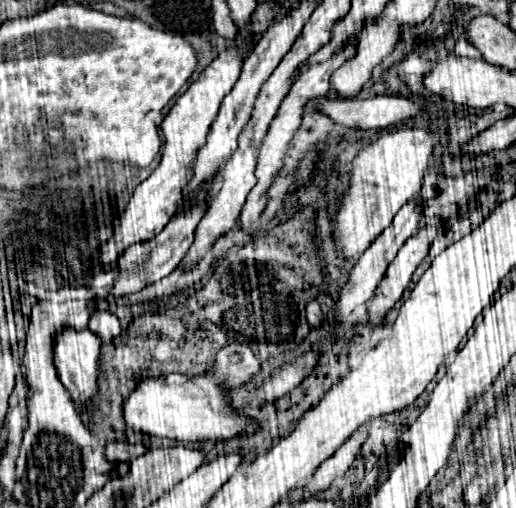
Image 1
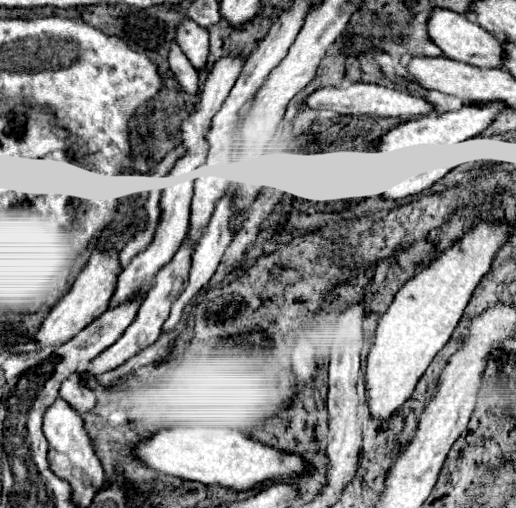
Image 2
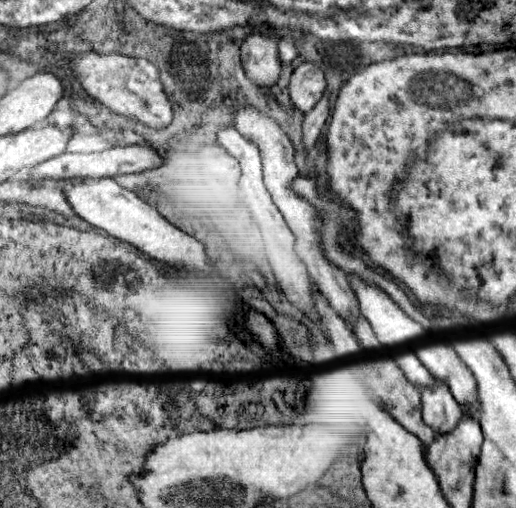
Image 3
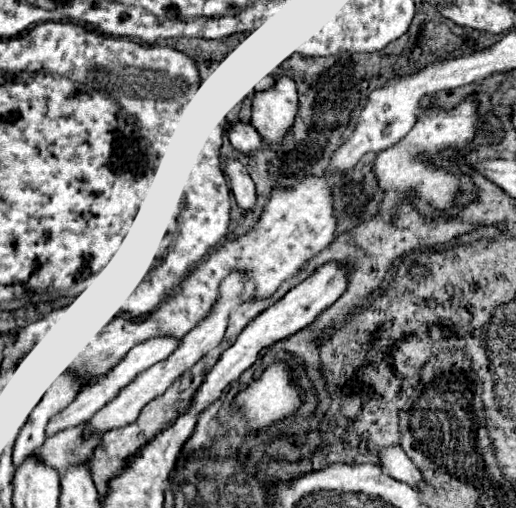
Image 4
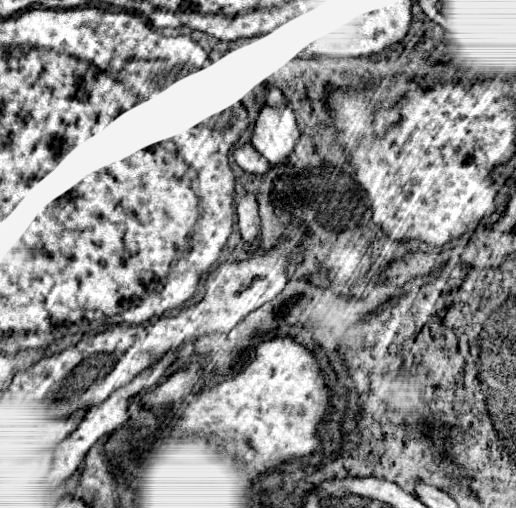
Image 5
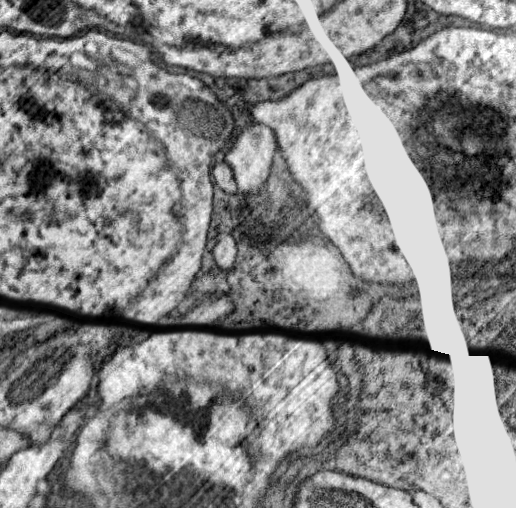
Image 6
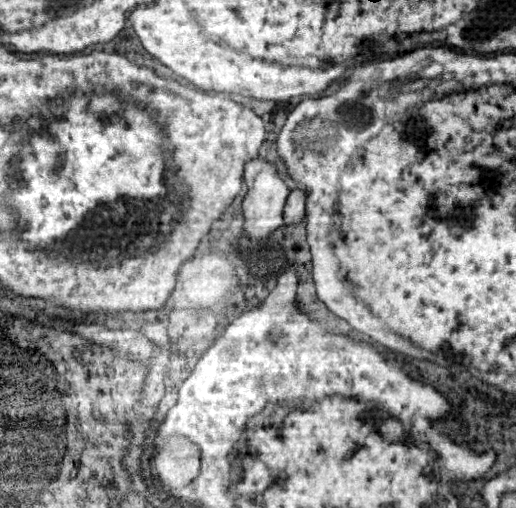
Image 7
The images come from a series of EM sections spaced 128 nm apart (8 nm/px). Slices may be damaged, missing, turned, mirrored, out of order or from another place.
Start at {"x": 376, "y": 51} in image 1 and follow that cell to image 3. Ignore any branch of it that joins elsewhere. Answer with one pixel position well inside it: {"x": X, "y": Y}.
{"x": 291, "y": 273}

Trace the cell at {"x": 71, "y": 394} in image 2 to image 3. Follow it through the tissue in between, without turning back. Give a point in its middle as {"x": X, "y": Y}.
{"x": 438, "y": 408}

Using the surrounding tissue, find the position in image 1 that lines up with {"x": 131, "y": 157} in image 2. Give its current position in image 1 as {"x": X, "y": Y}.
{"x": 176, "y": 137}

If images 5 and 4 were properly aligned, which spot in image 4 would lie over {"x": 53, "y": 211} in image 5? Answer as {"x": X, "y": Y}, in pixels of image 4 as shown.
{"x": 40, "y": 197}

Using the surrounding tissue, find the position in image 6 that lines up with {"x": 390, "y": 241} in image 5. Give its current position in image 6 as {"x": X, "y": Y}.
{"x": 361, "y": 254}

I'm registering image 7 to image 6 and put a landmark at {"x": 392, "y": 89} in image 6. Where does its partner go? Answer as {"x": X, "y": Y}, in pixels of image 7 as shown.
{"x": 157, "y": 114}

